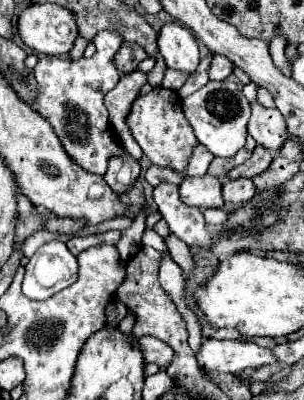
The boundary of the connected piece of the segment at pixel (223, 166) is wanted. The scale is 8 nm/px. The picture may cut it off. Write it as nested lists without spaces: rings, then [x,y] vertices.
[[[240,150],[236,156],[232,156],[232,158],[226,158],[226,160],[222,160],[222,158],[214,158],[212,162],[210,162],[210,168],[208,168],[208,174],[210,176],[214,176],[214,178],[218,178],[218,180],[222,180],[224,176],[226,176],[226,172],[230,172],[232,168],[236,168],[238,164],[242,164],[242,162],[246,162],[250,158],[250,152],[248,150]]]

